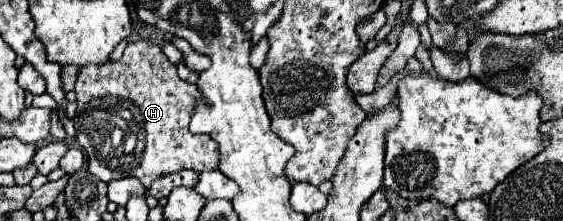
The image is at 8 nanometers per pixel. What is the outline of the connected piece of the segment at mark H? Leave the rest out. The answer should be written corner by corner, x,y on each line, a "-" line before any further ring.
148,41
128,43
120,61
108,61
104,65
84,65
76,79
76,141
84,149
88,157
88,171
102,181
136,177
144,187
166,173
192,169
206,171
218,167
218,149
210,137
192,135
188,131
190,111
194,103
200,99
200,91
196,85
182,81
176,73
174,63
160,51
158,45

